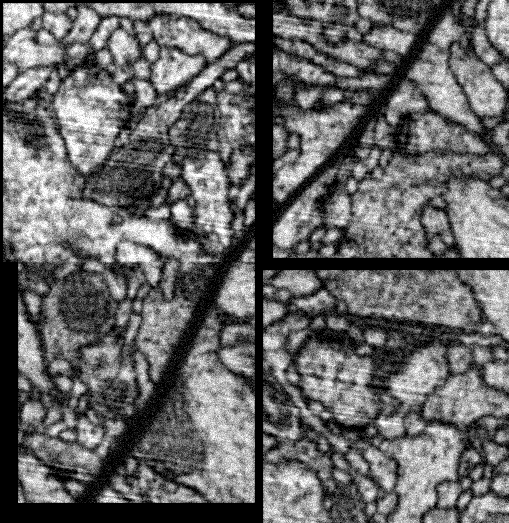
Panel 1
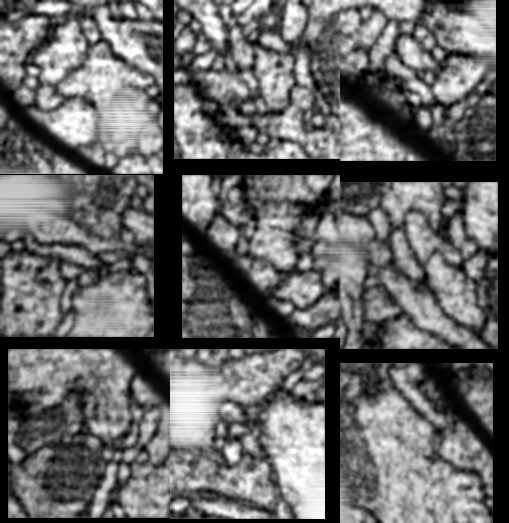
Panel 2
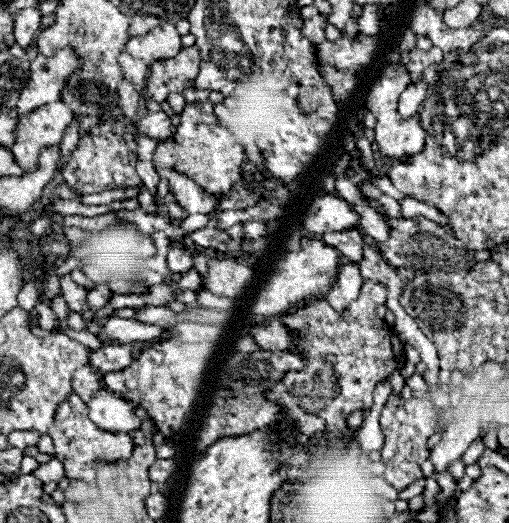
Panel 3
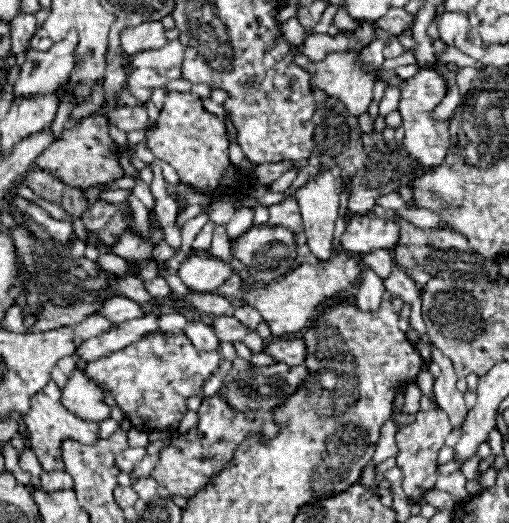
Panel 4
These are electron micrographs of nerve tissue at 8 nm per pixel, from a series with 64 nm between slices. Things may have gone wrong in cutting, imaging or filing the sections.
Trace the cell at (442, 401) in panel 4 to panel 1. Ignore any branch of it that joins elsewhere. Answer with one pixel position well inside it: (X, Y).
(90, 435)

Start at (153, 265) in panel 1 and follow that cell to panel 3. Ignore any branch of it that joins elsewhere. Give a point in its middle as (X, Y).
(348, 243)

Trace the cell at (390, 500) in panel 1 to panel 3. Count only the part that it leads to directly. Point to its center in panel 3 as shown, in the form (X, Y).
(155, 504)

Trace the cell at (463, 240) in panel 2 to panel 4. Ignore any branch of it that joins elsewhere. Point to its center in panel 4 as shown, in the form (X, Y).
(22, 28)

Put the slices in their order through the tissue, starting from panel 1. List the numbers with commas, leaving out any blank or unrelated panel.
1, 2, 4, 3

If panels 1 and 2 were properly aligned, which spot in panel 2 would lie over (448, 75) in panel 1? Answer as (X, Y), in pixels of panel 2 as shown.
(425, 280)

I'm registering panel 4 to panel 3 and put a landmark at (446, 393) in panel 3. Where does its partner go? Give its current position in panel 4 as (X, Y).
(461, 399)

